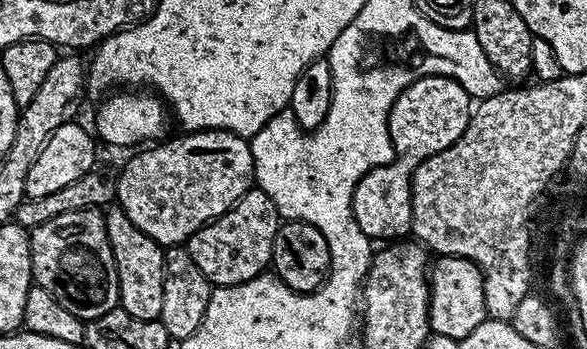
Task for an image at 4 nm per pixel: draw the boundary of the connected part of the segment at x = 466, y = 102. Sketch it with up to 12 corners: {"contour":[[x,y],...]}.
{"contour":[[419,77],[388,115],[394,156],[356,184],[352,214],[372,241],[413,228],[413,173],[453,146],[473,98]]}

